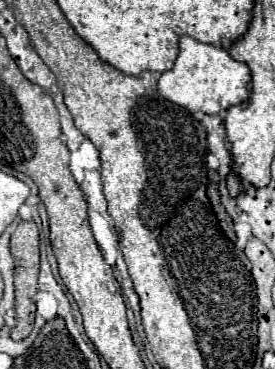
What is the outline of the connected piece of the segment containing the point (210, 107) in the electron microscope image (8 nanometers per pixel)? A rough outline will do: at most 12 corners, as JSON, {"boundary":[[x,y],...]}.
{"boundary":[[180,39],[158,93],[218,115],[250,97],[226,49]]}

